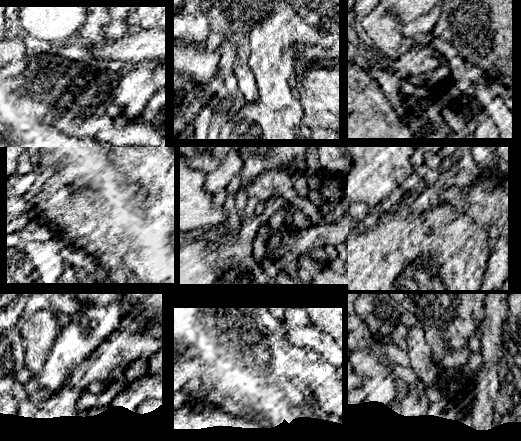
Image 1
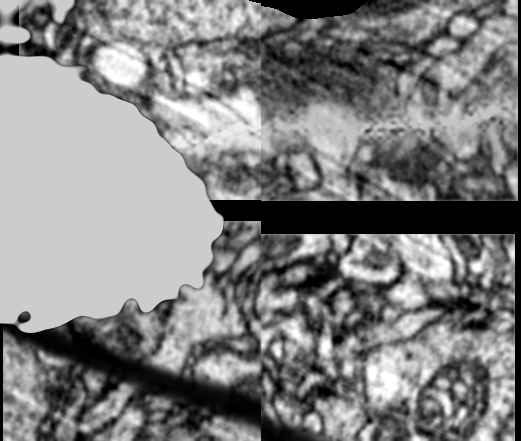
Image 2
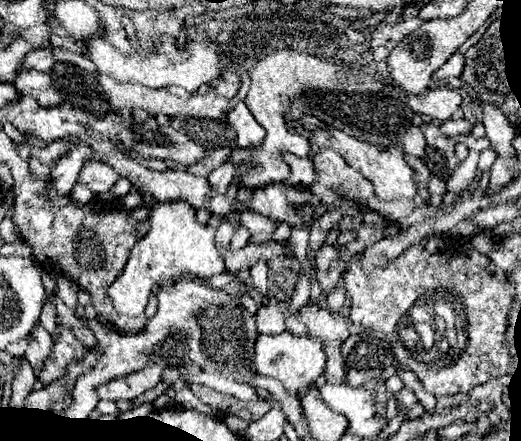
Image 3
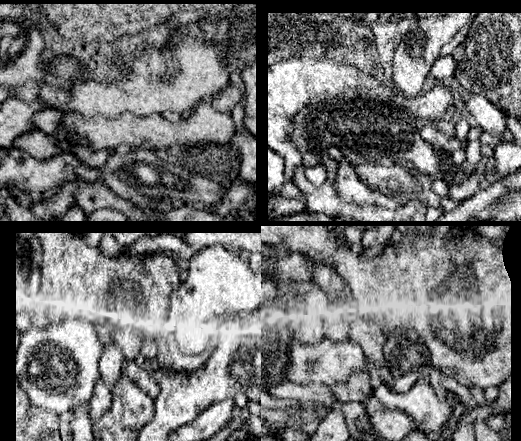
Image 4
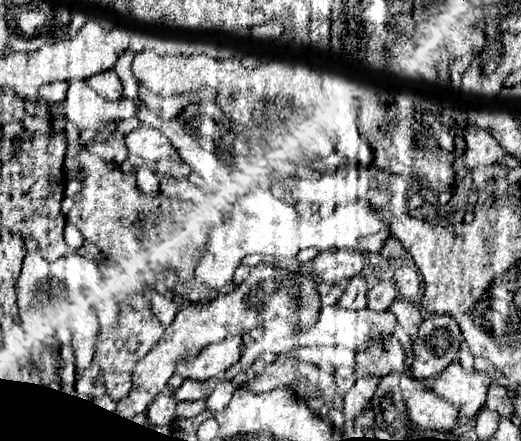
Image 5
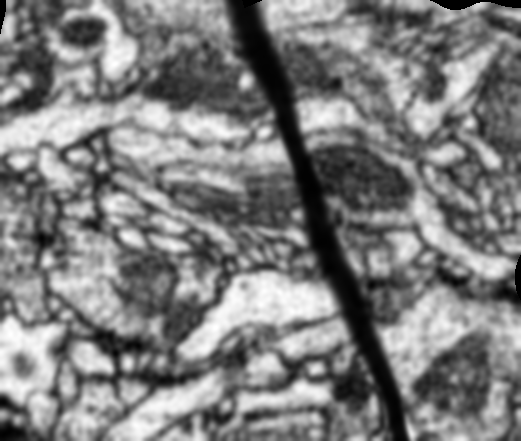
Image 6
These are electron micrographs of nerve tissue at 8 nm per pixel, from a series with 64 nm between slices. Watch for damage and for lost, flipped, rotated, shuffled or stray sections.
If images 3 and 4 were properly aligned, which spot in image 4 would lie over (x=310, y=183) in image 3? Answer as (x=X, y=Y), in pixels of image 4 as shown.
(x=328, y=210)

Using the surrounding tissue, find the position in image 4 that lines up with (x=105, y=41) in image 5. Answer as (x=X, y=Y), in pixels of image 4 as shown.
(x=28, y=109)

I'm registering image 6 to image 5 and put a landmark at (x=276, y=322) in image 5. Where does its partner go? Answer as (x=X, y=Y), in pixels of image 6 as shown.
(x=250, y=395)

